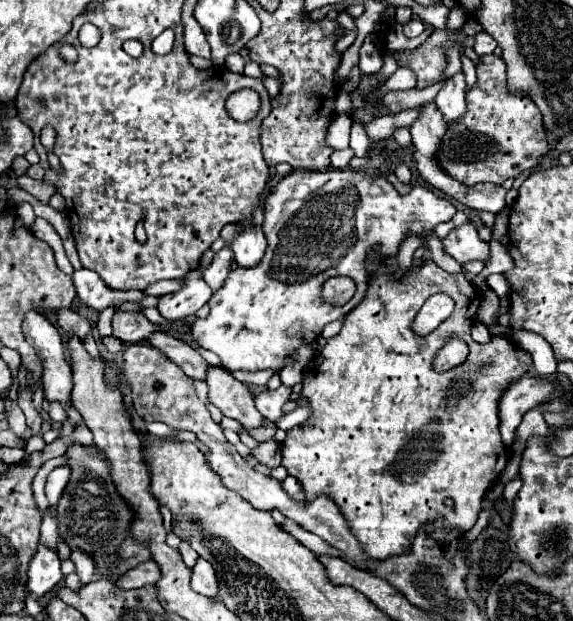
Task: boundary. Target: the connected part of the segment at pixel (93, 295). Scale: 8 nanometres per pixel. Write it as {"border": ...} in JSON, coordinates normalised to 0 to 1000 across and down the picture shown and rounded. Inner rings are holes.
{"border":[[[140,432],[126,441],[126,451],[133,457],[133,470],[136,470],[136,480],[164,496],[164,499],[182,499],[188,493],[213,493],[213,490],[248,490],[248,493],[272,493],[276,480],[269,477],[255,477],[248,470],[192,470],[185,464],[185,457],[171,448],[171,441],[150,435],[150,432]]]}

